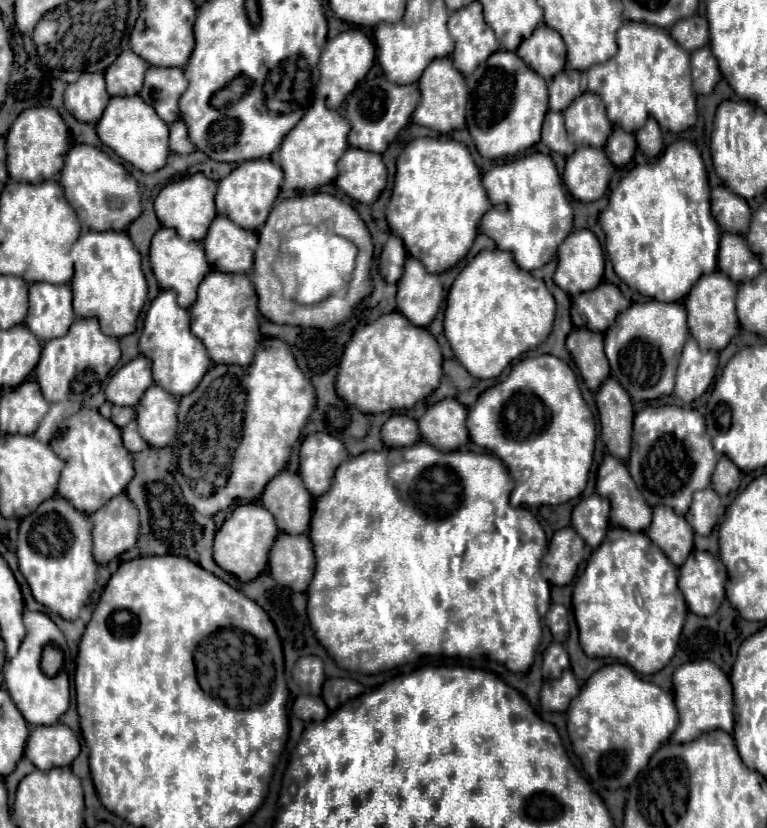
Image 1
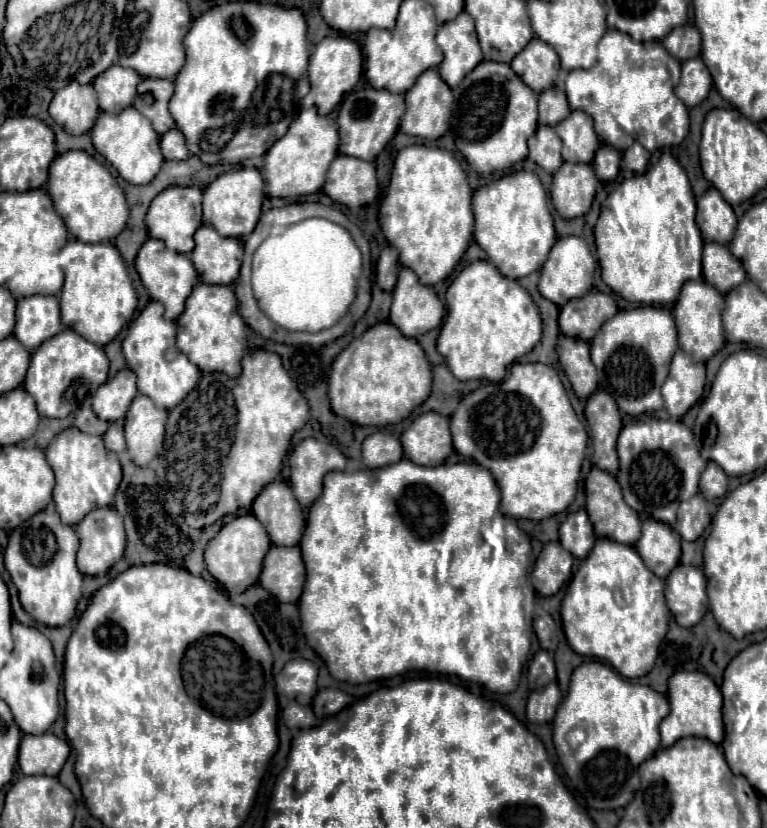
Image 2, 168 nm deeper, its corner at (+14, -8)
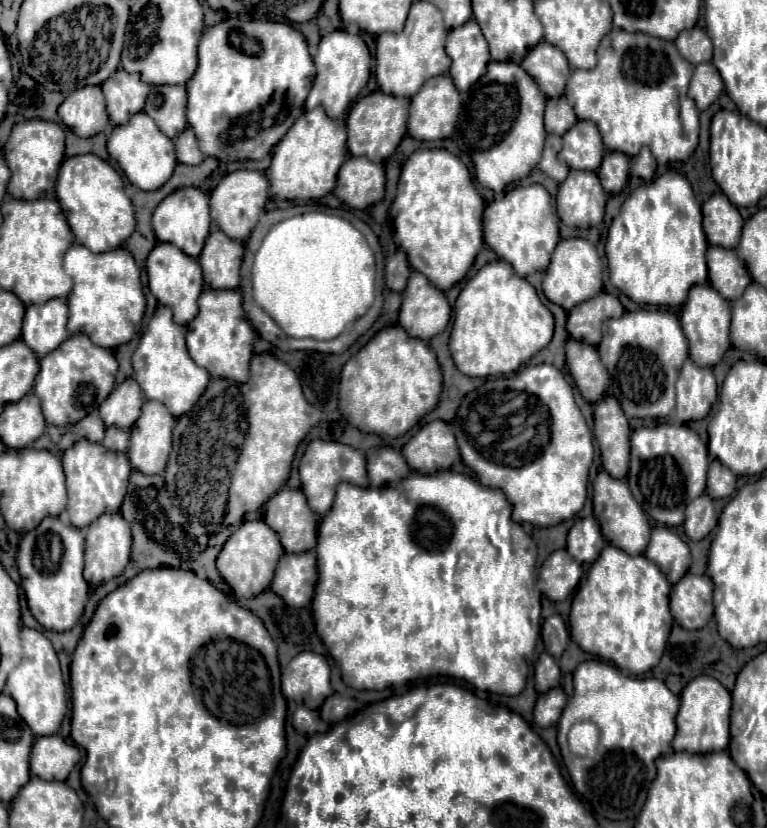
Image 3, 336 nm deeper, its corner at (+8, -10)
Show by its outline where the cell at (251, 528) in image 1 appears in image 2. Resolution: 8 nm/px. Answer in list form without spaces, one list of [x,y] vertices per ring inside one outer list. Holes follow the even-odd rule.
[[[246,514],[246,516],[234,518],[216,534],[214,540],[210,540],[204,552],[204,560],[206,560],[208,572],[228,592],[240,594],[258,582],[258,576],[262,572],[262,560],[268,550],[270,550],[270,538],[266,534],[266,528],[262,528],[262,524],[258,524],[258,520],[254,520],[252,514]]]

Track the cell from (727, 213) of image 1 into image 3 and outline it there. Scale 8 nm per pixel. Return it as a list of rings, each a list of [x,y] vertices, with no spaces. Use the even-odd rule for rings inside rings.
[[[714,194],[702,204],[702,214],[708,242],[724,248],[736,248],[744,224],[736,206],[732,206],[724,194]]]

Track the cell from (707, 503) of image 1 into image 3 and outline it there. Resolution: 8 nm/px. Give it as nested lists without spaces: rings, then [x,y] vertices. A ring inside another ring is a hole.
[[[702,494],[700,498],[692,500],[686,508],[686,522],[684,530],[690,540],[702,540],[712,532],[716,526],[716,514],[714,514],[714,502],[708,494]]]

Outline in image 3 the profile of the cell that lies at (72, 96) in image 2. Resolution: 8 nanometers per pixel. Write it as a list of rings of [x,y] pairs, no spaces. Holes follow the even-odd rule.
[[[84,86],[66,96],[58,108],[62,122],[78,136],[90,138],[108,128],[108,114],[100,86]]]

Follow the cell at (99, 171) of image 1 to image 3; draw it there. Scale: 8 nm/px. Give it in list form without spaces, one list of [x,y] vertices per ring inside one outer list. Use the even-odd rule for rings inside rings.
[[[96,154],[72,156],[62,162],[56,182],[56,198],[76,240],[88,246],[92,252],[104,252],[122,246],[136,226],[134,206],[124,192],[122,176]]]

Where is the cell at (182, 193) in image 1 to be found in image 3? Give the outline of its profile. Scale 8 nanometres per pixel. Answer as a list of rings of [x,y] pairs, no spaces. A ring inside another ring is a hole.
[[[178,188],[170,196],[166,196],[152,214],[152,228],[160,242],[170,242],[180,248],[188,256],[200,256],[204,248],[204,238],[210,230],[210,214],[208,214],[208,194],[200,188]]]

